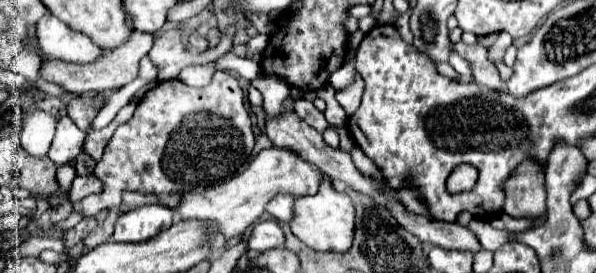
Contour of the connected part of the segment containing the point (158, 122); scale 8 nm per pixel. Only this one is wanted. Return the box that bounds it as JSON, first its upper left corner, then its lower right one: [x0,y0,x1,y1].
[73,71,255,217]

